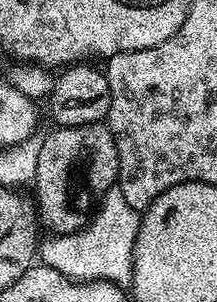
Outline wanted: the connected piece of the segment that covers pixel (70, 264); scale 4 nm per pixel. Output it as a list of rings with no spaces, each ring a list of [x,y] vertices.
[[[116,184],[101,195],[98,204],[90,221],[78,231],[54,234],[46,241],[43,239],[38,254],[47,267],[58,270],[75,282],[106,280],[122,286],[132,279],[133,247],[140,216],[137,209],[129,206]]]

